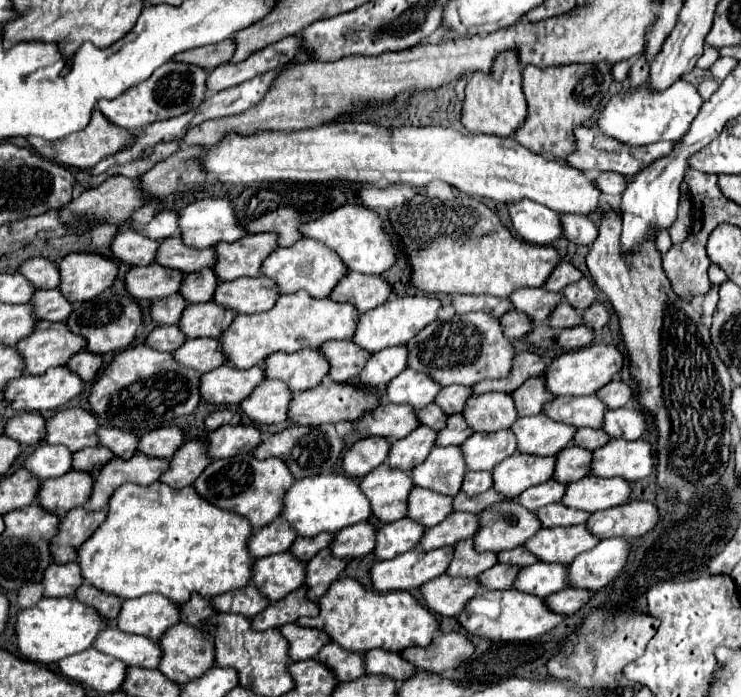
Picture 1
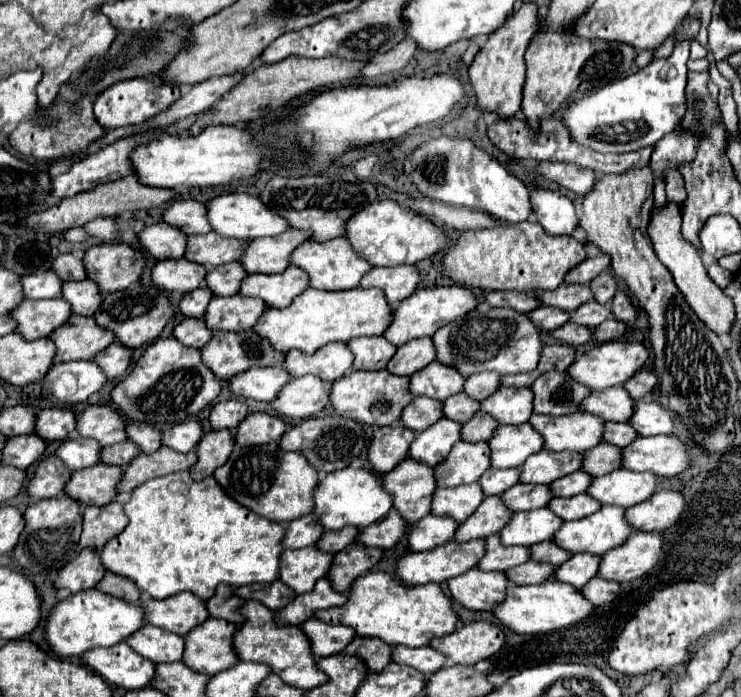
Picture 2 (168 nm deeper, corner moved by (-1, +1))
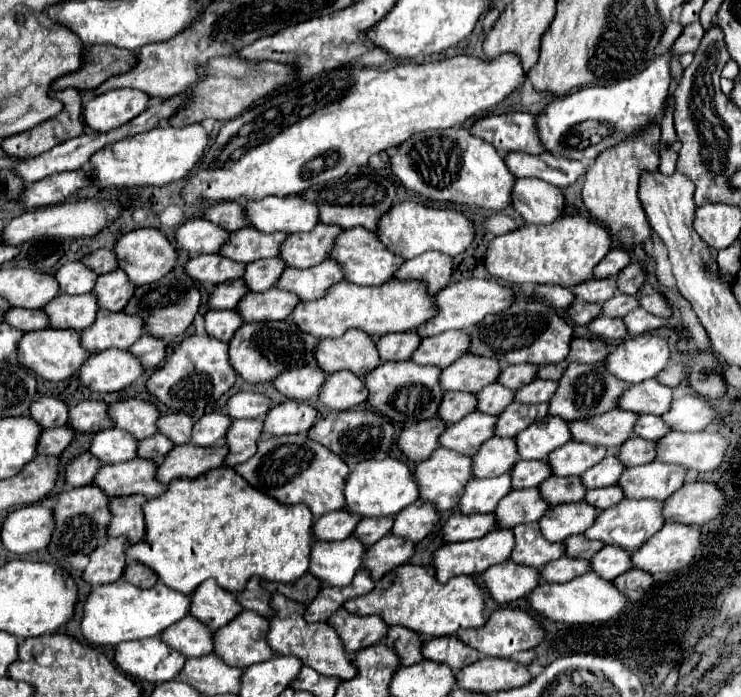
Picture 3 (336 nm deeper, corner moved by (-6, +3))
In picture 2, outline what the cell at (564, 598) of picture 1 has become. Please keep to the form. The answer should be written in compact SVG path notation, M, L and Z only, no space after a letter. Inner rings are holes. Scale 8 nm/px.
M595 576L595 580L589 580L589 584L581 588L581 592L583 596L587 596L587 600L591 600L591 604L601 606L601 604L615 600L617 594L621 592L621 586L617 582L607 582Z

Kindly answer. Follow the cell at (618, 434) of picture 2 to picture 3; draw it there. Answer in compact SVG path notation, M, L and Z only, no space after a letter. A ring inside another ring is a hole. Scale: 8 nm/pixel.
M652 414L640 416L638 422L636 422L636 426L634 426L634 434L642 436L646 440L660 440L670 430L672 428L660 416L652 416Z

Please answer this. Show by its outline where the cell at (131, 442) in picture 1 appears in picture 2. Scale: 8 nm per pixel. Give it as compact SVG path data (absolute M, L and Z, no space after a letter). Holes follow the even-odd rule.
M128 424L125 428L127 440L137 444L143 454L151 454L161 446L161 432L149 424Z

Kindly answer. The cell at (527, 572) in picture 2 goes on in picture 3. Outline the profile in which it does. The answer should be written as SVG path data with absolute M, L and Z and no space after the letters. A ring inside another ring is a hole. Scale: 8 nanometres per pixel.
M562 556L560 560L554 560L542 568L542 580L544 582L570 582L572 578L578 578L586 574L588 570L590 570L590 560Z

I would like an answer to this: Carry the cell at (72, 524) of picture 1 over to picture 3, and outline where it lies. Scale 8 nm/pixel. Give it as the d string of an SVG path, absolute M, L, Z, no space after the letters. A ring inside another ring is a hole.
M144 494L112 498L112 522L108 526L108 536L128 536L128 544L140 542L140 536L144 536L144 502L148 502Z

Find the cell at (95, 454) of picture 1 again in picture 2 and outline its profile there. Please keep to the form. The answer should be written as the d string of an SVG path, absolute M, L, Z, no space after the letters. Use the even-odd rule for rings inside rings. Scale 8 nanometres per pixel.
M125 440L125 442L119 442L119 444L103 448L103 454L99 454L99 456L101 456L103 464L125 468L137 454L139 454L139 448L133 442Z

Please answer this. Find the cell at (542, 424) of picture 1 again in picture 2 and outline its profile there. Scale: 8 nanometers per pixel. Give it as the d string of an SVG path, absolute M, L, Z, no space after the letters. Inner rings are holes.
M575 412L569 416L533 414L529 424L543 436L543 446L553 452L585 452L599 444L603 434L603 418L585 412Z

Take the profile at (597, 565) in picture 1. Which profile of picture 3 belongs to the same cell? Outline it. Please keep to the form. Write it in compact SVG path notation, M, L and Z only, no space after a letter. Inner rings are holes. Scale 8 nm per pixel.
M666 522L660 534L654 534L640 550L632 554L632 562L650 574L666 574L680 570L692 562L702 546L702 528Z

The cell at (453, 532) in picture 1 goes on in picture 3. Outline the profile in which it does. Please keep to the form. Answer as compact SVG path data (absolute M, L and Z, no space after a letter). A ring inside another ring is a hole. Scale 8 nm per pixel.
M538 488L512 490L506 498L500 500L496 516L502 528L514 528L516 524L540 520L552 506L542 498Z

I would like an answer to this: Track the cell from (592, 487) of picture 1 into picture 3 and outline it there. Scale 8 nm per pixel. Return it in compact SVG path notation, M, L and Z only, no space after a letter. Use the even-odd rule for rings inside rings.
M654 460L650 464L628 468L618 484L624 488L626 498L666 500L684 486L686 474L688 468L684 466Z

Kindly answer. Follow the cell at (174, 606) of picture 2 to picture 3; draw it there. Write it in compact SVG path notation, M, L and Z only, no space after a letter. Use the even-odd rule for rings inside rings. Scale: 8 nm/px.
M202 582L192 594L190 612L206 622L212 630L226 626L232 618L236 618L244 608L236 602L236 594L220 588L216 582Z

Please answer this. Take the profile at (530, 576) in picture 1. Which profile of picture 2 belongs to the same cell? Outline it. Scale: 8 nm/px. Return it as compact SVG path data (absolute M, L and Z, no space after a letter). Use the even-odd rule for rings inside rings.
M573 554L555 570L555 580L571 584L573 588L583 588L595 574L599 566L599 556L593 554Z

